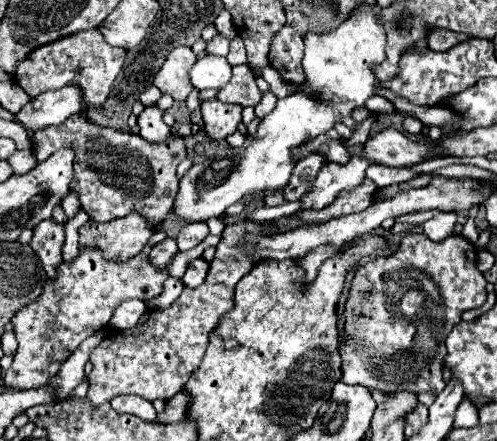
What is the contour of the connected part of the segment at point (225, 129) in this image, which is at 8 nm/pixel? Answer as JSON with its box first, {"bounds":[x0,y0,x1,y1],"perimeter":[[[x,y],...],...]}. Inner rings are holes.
{"bounds":[201,99,243,139],"perimeter":[[[219,99],[203,101],[201,113],[203,113],[205,133],[211,139],[225,139],[229,133],[235,133],[237,125],[241,121],[241,111],[243,111],[243,107],[223,103]]]}

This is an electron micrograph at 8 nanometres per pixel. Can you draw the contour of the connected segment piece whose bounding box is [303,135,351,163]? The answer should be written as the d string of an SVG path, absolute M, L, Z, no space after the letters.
M327 135L315 137L315 141L309 141L307 145L303 145L303 157L309 153L323 153L327 161L333 161L333 163L347 163L351 159L351 153L341 145L341 141L335 141Z

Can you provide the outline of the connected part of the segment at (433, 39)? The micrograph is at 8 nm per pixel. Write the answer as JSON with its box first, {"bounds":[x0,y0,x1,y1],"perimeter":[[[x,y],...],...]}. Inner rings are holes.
{"bounds":[427,27,471,49],"perimeter":[[[431,27],[427,31],[427,45],[431,49],[451,49],[453,45],[457,45],[459,41],[467,41],[471,37],[463,35],[463,33],[455,33],[455,31],[449,31],[449,29],[441,29],[441,27]]]}

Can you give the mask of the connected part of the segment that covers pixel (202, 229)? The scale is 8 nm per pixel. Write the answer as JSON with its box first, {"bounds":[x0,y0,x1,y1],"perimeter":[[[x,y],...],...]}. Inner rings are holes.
{"bounds":[177,221,209,251],"perimeter":[[[195,221],[195,223],[187,223],[179,235],[177,235],[177,245],[181,251],[189,251],[193,249],[197,243],[201,243],[205,237],[209,235],[209,227],[203,221]]]}

